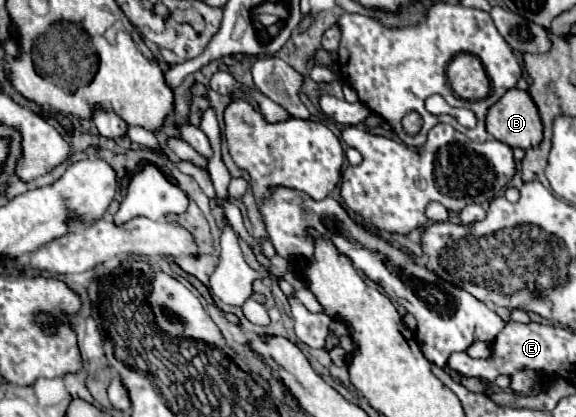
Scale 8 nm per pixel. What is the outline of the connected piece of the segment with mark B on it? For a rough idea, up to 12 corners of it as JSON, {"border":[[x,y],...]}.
{"border":[[512,88],[486,116],[512,148],[536,148],[542,118],[528,92]]}

